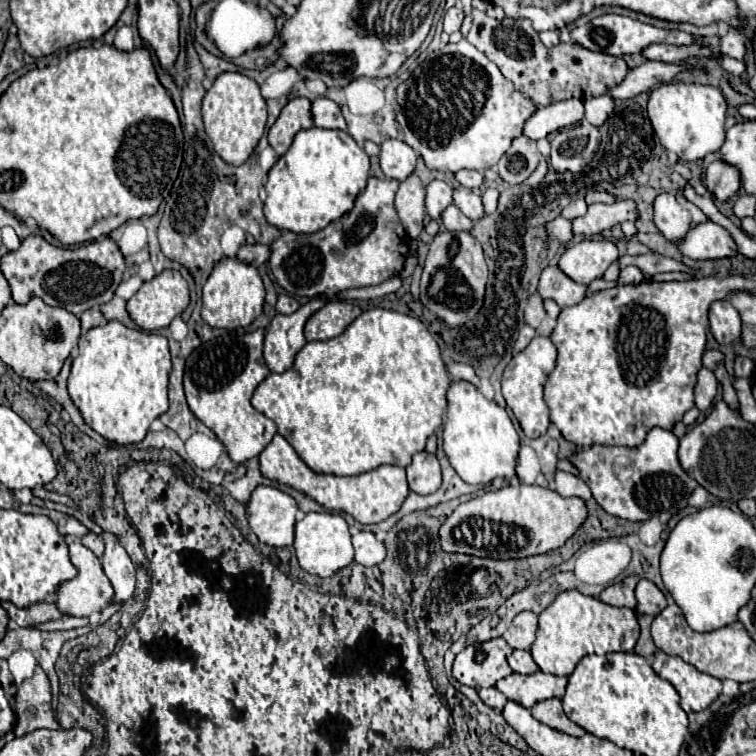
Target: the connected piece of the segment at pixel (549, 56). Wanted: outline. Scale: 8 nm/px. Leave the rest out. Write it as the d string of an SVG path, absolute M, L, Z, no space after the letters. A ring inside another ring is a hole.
M473 9L473 27L467 33L467 41L485 53L501 69L501 73L537 107L547 107L571 97L599 97L607 87L621 83L627 75L627 65L621 57L593 53L585 47L579 47L579 43L559 43L551 49L543 47L539 33L531 27L529 19L503 17L499 21L483 11Z

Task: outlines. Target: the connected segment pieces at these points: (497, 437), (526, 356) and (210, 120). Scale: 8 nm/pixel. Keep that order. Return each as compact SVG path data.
M467 381L451 383L447 391L447 419L443 423L443 449L457 475L471 485L487 485L495 477L515 479L515 455L519 455L519 435L503 407L485 399Z
M537 335L521 353L517 353L509 365L505 367L503 373L503 397L507 401L507 405L511 407L511 411L515 413L523 433L527 437L539 437L547 431L549 427L549 407L543 399L543 385L547 381L547 375L553 371L555 367L555 359L557 359L557 349L551 343L551 337L543 337Z
M221 73L203 97L203 123L221 159L231 165L243 165L255 151L267 123L267 103L259 85L241 73Z

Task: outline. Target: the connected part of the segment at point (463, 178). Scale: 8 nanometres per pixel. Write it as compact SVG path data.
M457 171L455 173L455 179L463 185L463 187L467 187L467 189L473 189L473 191L477 191L481 185L483 185L483 173L481 171Z

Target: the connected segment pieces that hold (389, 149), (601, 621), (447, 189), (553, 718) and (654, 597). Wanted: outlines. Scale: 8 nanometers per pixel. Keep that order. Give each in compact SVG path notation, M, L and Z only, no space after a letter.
M387 139L381 145L379 159L381 159L381 169L385 177L403 181L413 173L417 163L417 153L401 139Z
M569 589L559 593L555 601L539 615L539 629L537 639L531 645L531 655L543 673L569 677L575 665L585 655L633 651L637 639L639 639L639 621L633 609L613 607L597 597L589 597L575 589Z
M435 179L435 181L431 181L431 183L425 187L425 191L427 191L427 199L425 199L427 213L429 213L433 219L439 219L441 211L443 211L447 205L451 205L451 201L453 201L453 187L451 187L449 183L445 183L445 181Z
M545 699L545 701L539 701L531 707L531 715L549 725L551 729L557 729L557 731L563 731L567 735L575 735L575 737L583 737L585 735L585 729L581 729L579 725L575 725L573 721L567 719L567 715L563 713L563 707L561 707L561 701L559 699Z
M649 579L639 581L639 585L635 589L635 595L637 595L637 609L635 611L639 611L639 613L657 615L667 607L667 597Z

